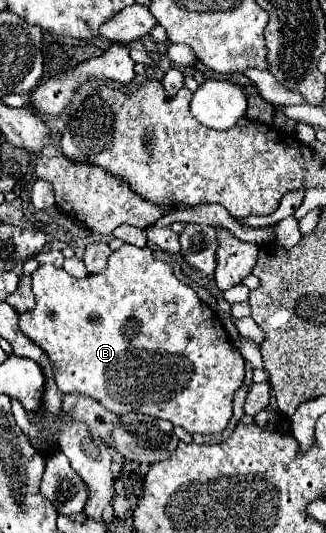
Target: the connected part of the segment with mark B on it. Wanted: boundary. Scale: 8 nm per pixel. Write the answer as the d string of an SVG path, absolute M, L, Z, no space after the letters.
M124 244L120 250L112 252L104 272L90 274L82 280L70 276L62 268L54 268L52 264L44 264L32 274L32 292L36 296L36 308L19 315L18 325L26 336L30 336L30 340L34 340L48 354L48 358L54 366L54 378L56 378L60 392L64 392L64 394L80 392L80 394L92 396L102 406L112 410L114 414L140 412L140 414L154 416L154 418L160 418L160 420L170 420L174 426L180 426L190 434L216 434L216 432L222 432L228 426L230 416L232 416L234 392L242 386L242 380L244 380L244 360L242 360L240 352L232 346L230 336L224 330L224 324L218 318L218 314L198 298L198 294L192 286L188 286L188 284L184 284L182 280L176 278L170 264L156 260L152 256L150 248L138 248L138 246L132 246L132 244Z

